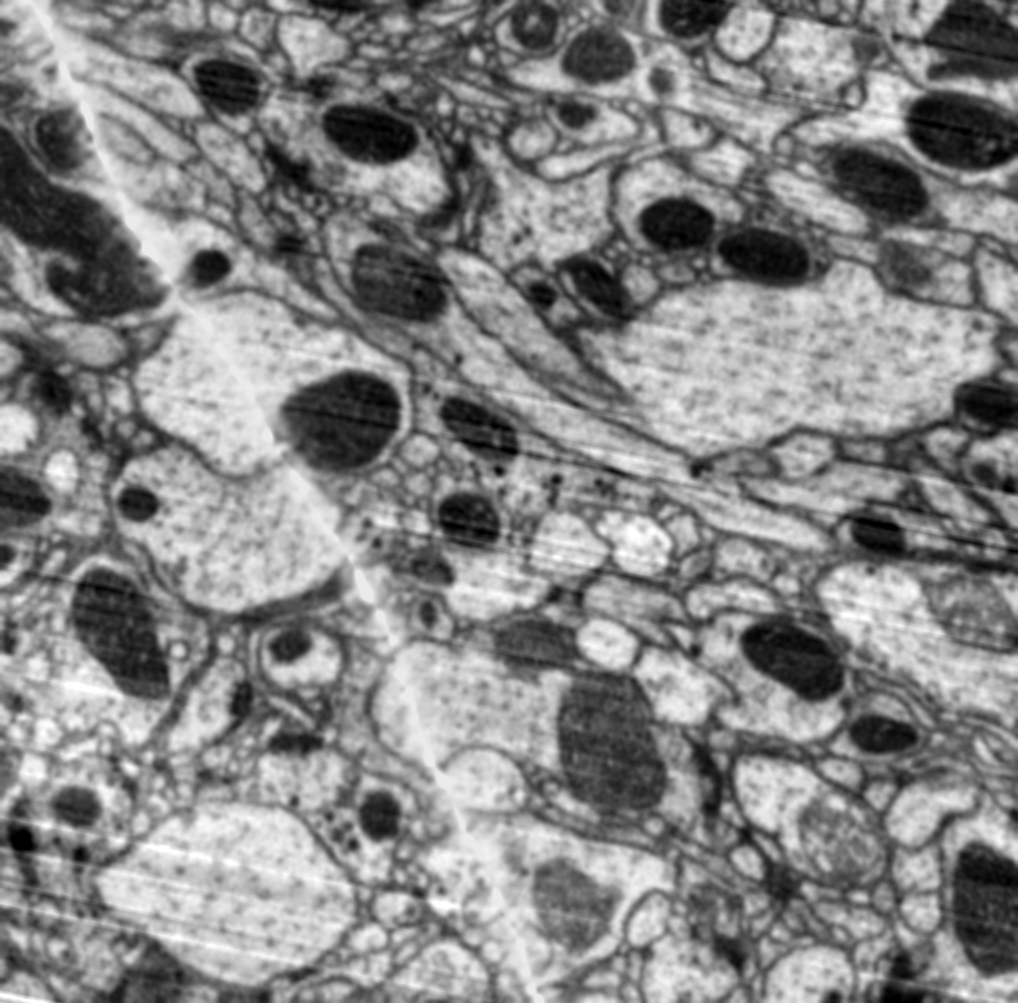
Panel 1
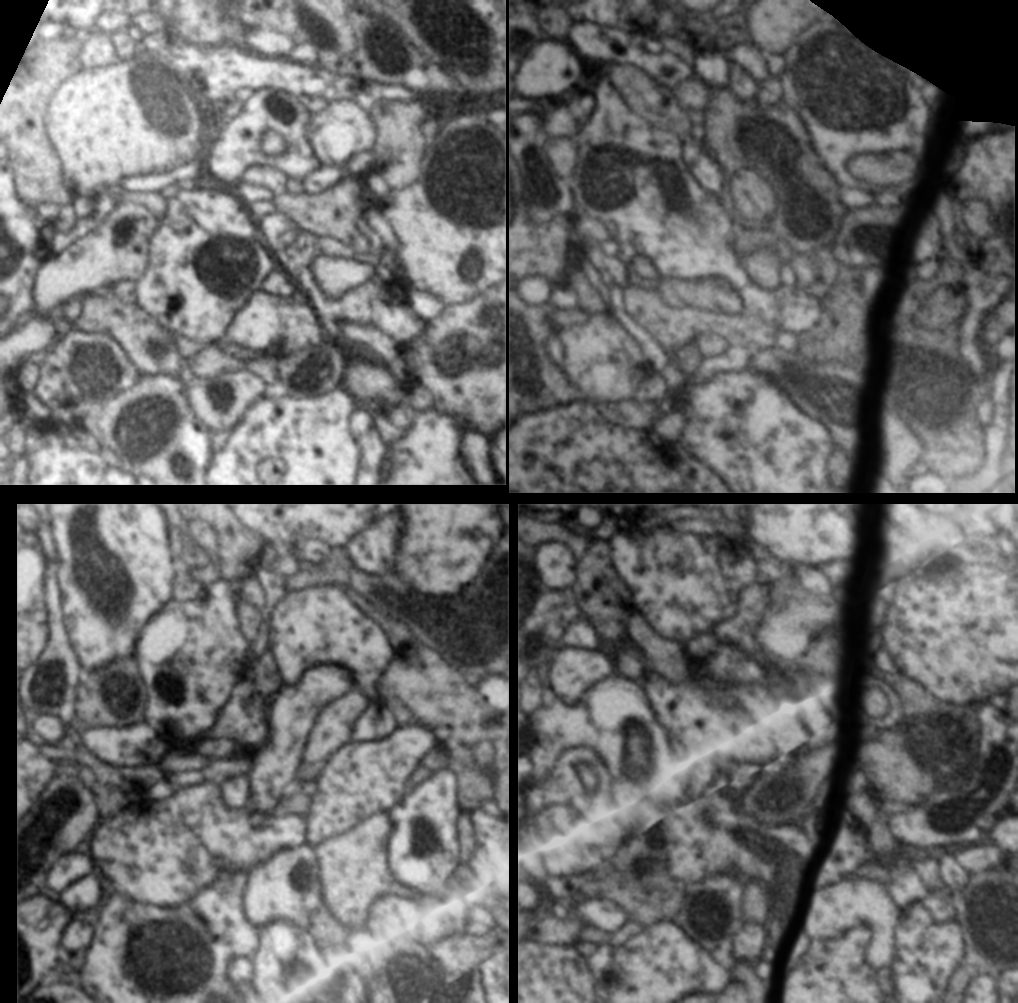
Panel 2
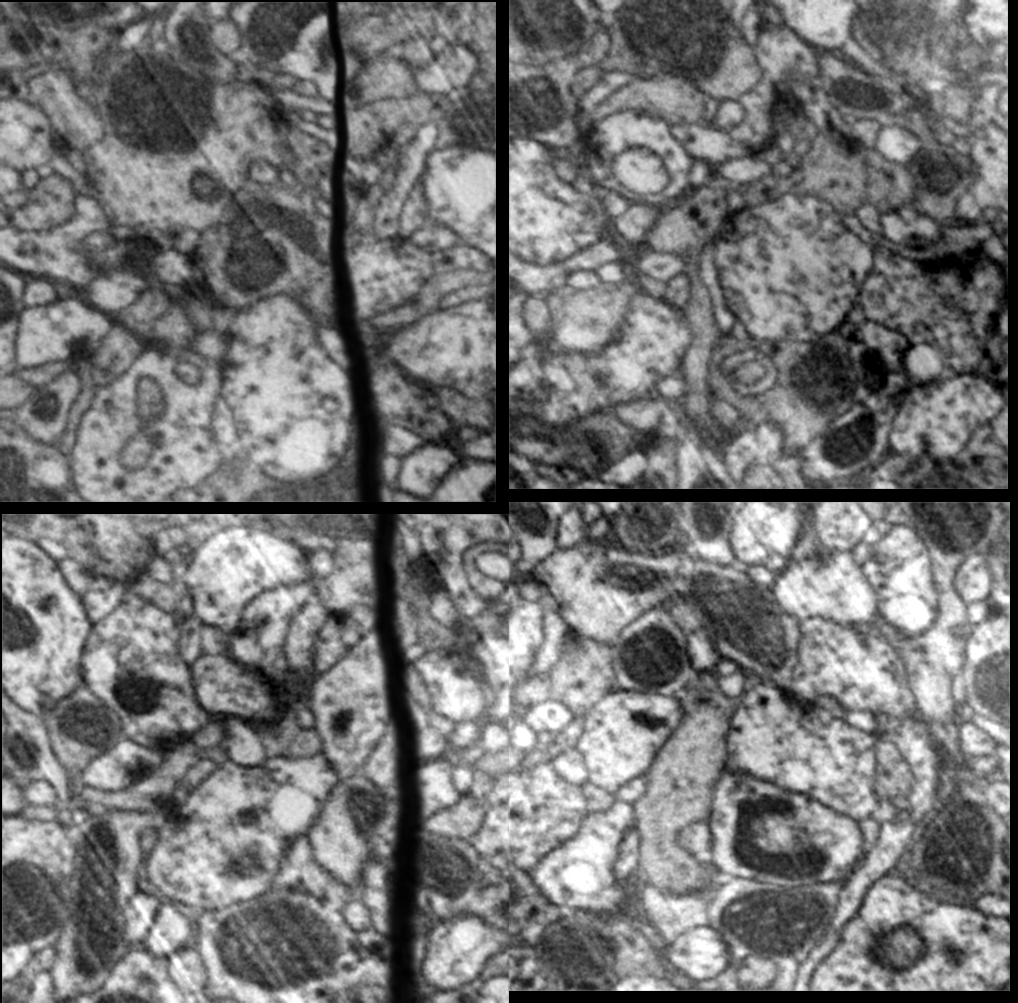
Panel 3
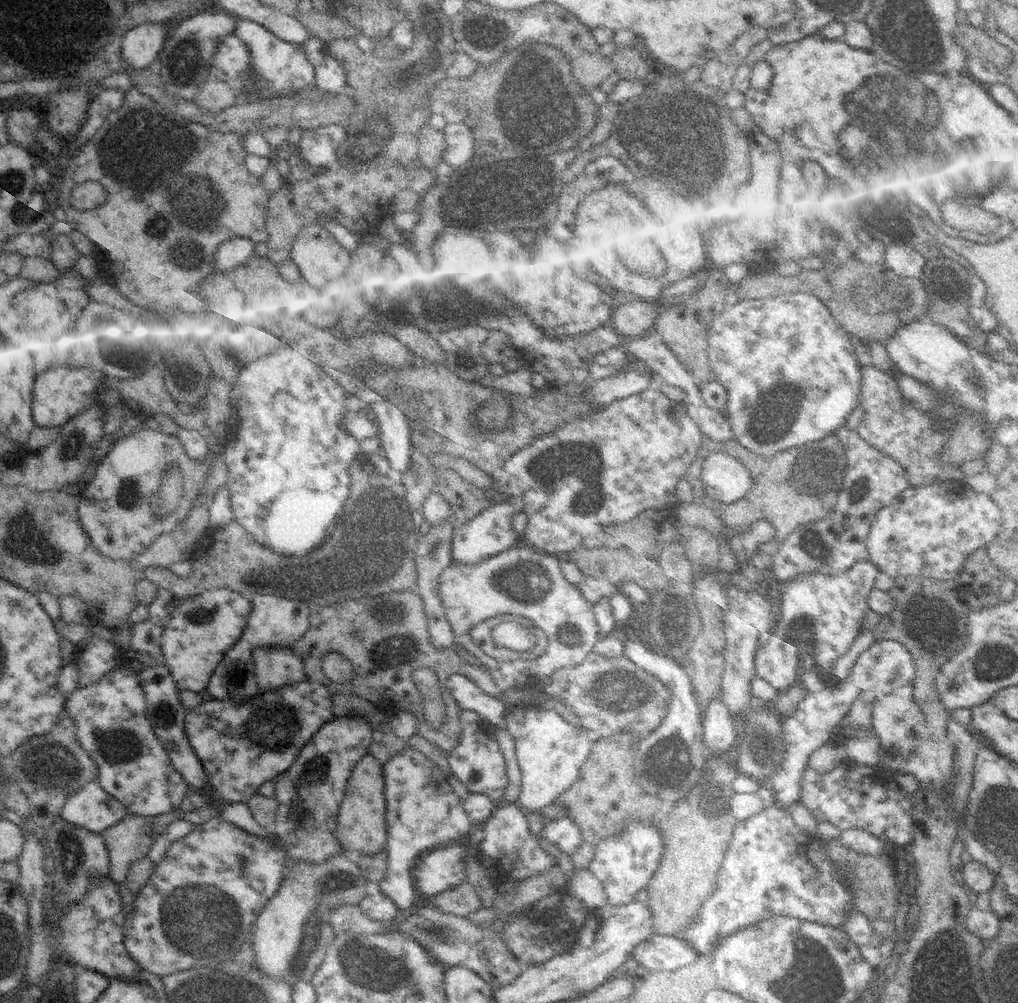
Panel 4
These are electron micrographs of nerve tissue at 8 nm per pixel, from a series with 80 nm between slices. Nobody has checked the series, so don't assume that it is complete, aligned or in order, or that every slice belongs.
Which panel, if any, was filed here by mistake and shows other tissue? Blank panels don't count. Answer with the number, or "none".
1

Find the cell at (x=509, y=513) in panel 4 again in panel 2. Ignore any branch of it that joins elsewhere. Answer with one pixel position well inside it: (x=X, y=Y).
(x=574, y=670)

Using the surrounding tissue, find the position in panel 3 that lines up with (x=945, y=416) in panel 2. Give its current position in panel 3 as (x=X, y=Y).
(x=706, y=49)

